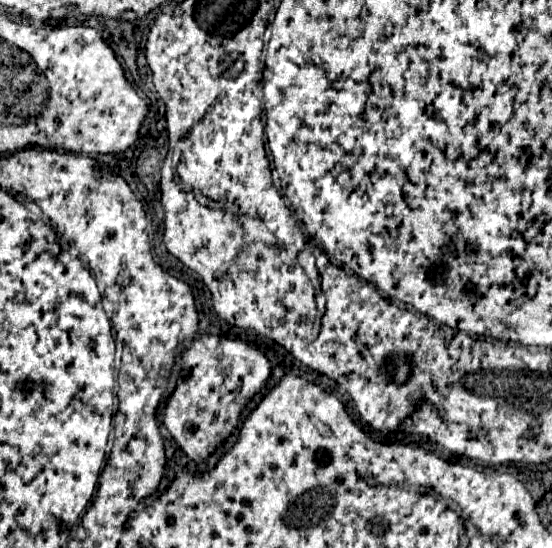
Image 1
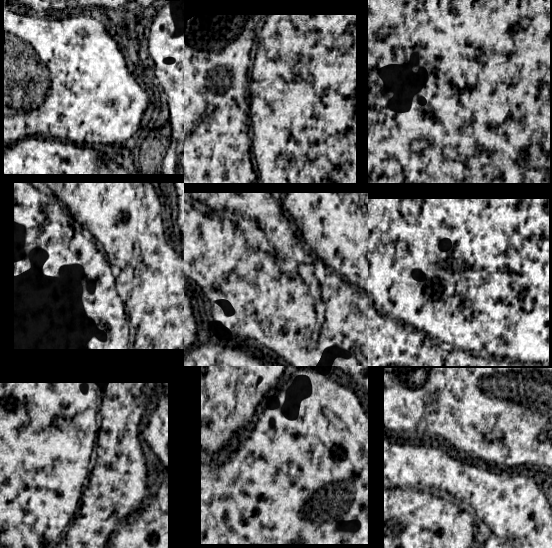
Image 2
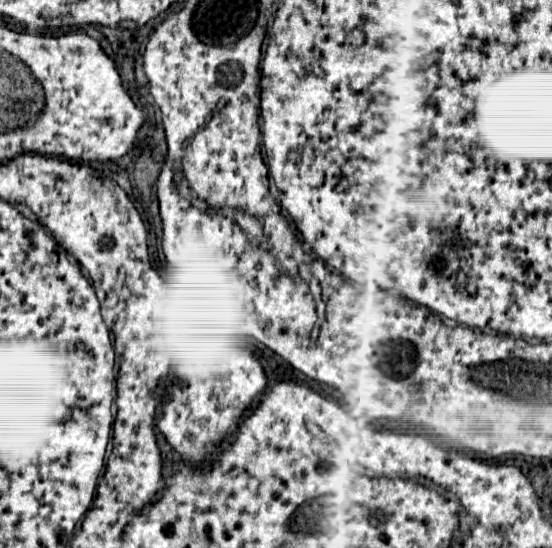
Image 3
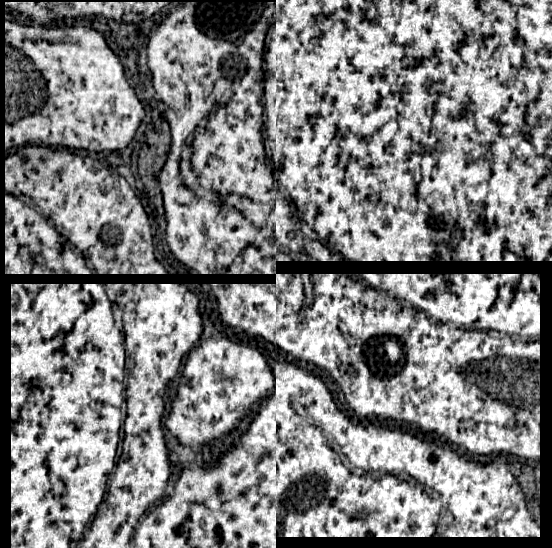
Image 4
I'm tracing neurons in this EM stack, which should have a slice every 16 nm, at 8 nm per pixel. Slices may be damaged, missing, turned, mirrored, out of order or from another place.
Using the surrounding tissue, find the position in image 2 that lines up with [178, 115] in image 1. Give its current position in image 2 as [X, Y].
[181, 106]

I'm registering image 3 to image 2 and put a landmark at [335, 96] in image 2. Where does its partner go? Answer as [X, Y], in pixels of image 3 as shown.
[347, 91]

